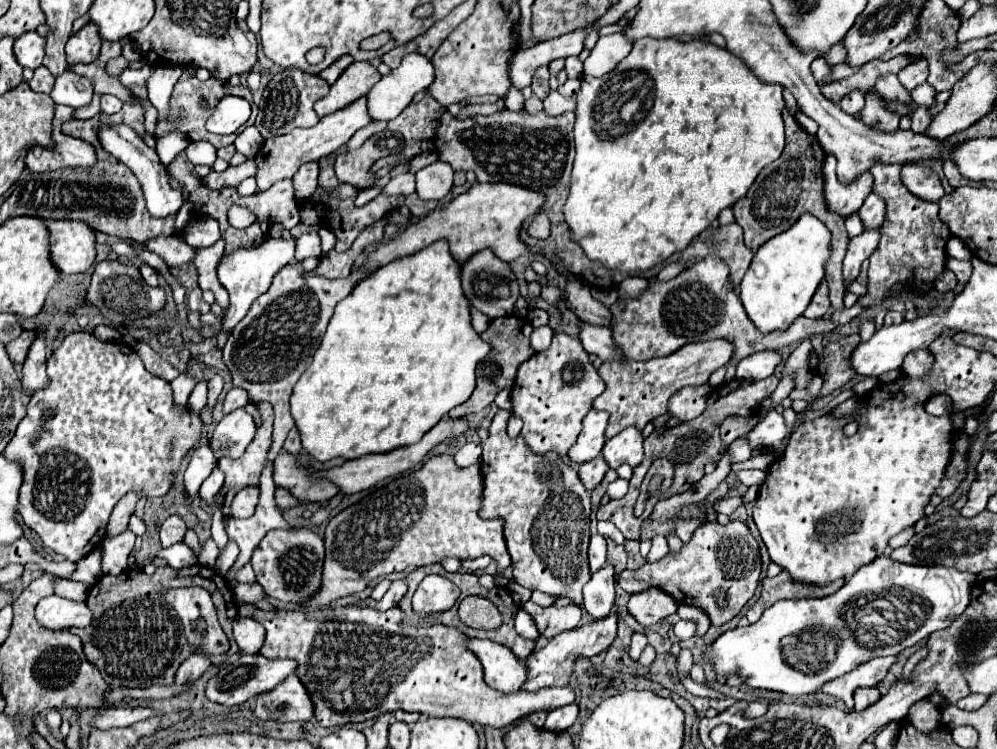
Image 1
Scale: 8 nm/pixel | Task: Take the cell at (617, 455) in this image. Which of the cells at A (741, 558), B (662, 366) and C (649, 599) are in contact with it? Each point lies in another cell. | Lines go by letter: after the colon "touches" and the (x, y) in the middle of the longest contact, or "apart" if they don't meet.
A: apart
B: touches (626, 428)
C: apart

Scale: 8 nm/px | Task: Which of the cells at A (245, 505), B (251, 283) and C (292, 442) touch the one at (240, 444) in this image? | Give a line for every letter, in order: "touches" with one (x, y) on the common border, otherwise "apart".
A: apart
B: apart
C: apart

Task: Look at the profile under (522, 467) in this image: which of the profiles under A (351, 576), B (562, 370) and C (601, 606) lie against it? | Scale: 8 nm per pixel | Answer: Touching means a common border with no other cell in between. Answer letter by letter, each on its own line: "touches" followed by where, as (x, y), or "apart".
A: touches (494, 518)
B: touches (536, 452)
C: touches (582, 589)

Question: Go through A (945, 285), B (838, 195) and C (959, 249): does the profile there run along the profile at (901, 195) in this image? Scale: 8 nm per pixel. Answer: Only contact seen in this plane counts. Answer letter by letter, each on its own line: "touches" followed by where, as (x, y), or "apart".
A: touches (937, 277)
B: touches (872, 181)
C: touches (945, 246)

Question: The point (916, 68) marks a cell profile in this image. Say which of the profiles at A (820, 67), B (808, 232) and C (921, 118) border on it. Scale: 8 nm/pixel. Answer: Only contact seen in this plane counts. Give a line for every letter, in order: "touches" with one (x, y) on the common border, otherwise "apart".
A: apart
B: apart
C: apart

